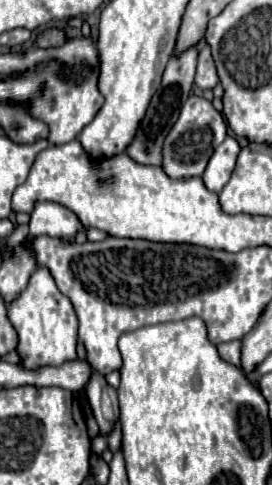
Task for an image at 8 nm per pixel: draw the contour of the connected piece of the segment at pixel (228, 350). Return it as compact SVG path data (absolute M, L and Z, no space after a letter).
M233 340L233 342L219 344L217 350L219 350L219 356L221 356L225 362L241 368L241 340Z

